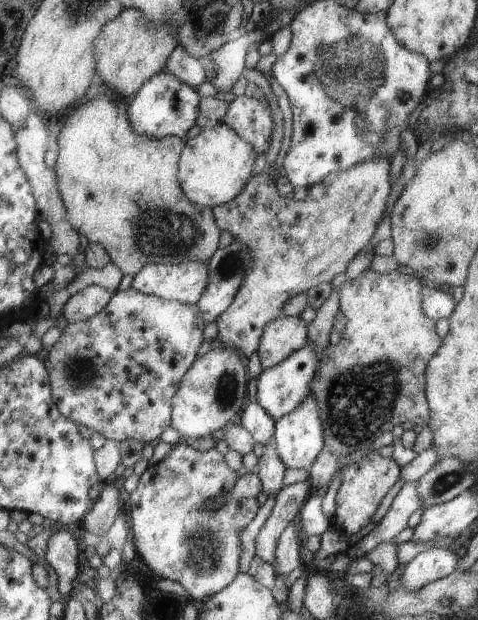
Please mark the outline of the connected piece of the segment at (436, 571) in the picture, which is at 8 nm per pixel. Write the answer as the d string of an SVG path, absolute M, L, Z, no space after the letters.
M431 547L407 562L396 585L418 591L434 581L452 575L458 570L458 565L459 557L454 551L447 547Z

